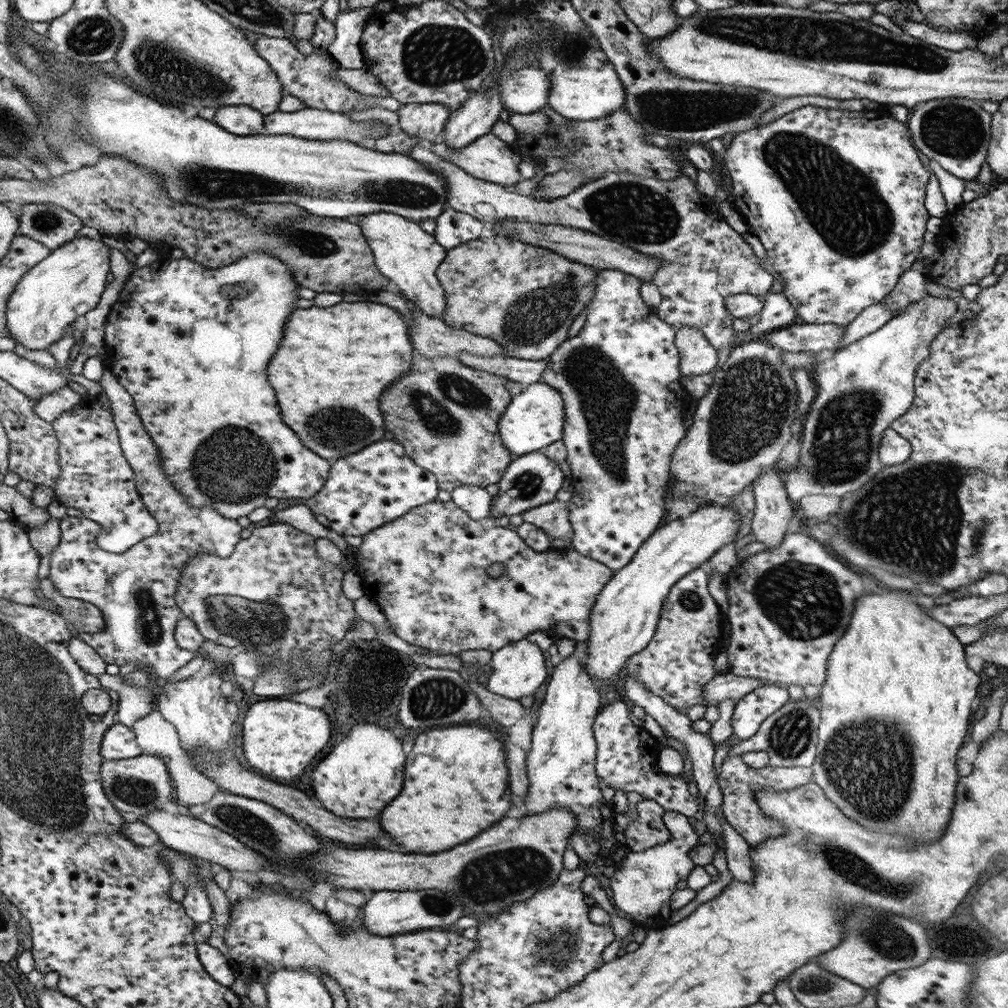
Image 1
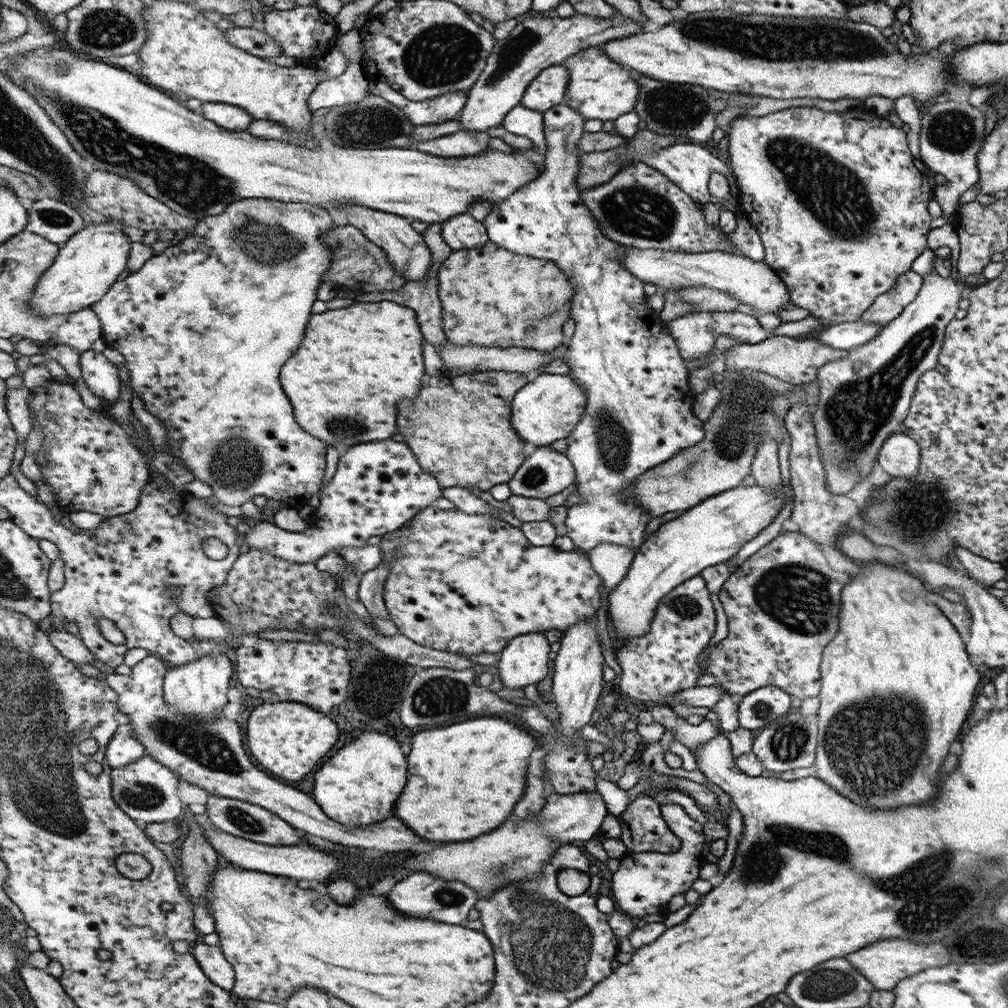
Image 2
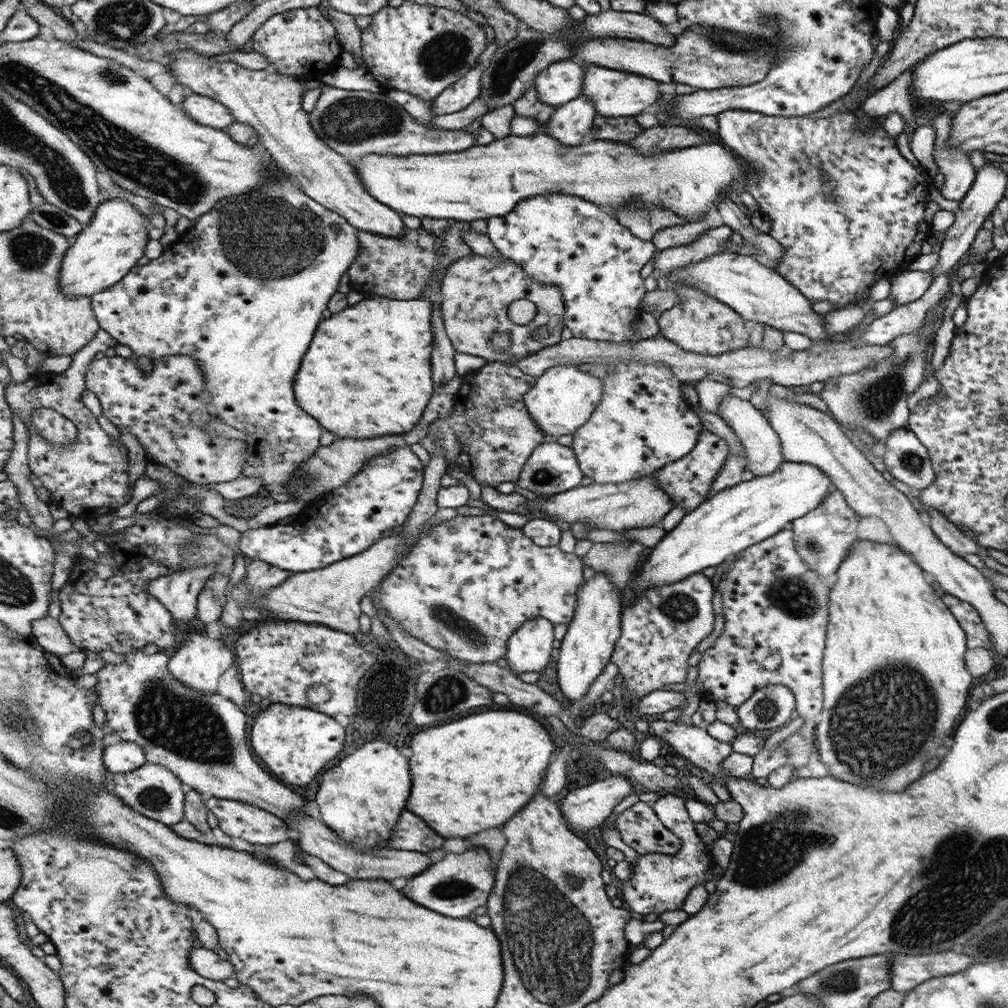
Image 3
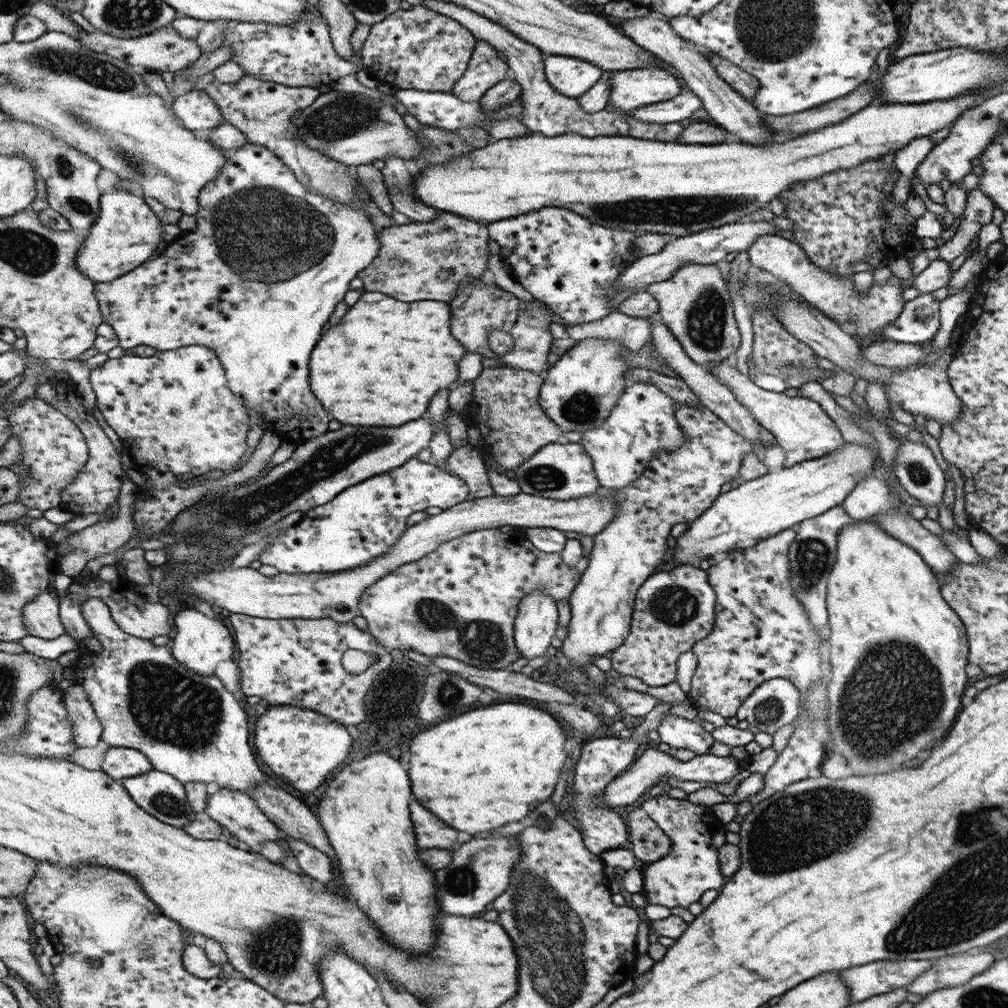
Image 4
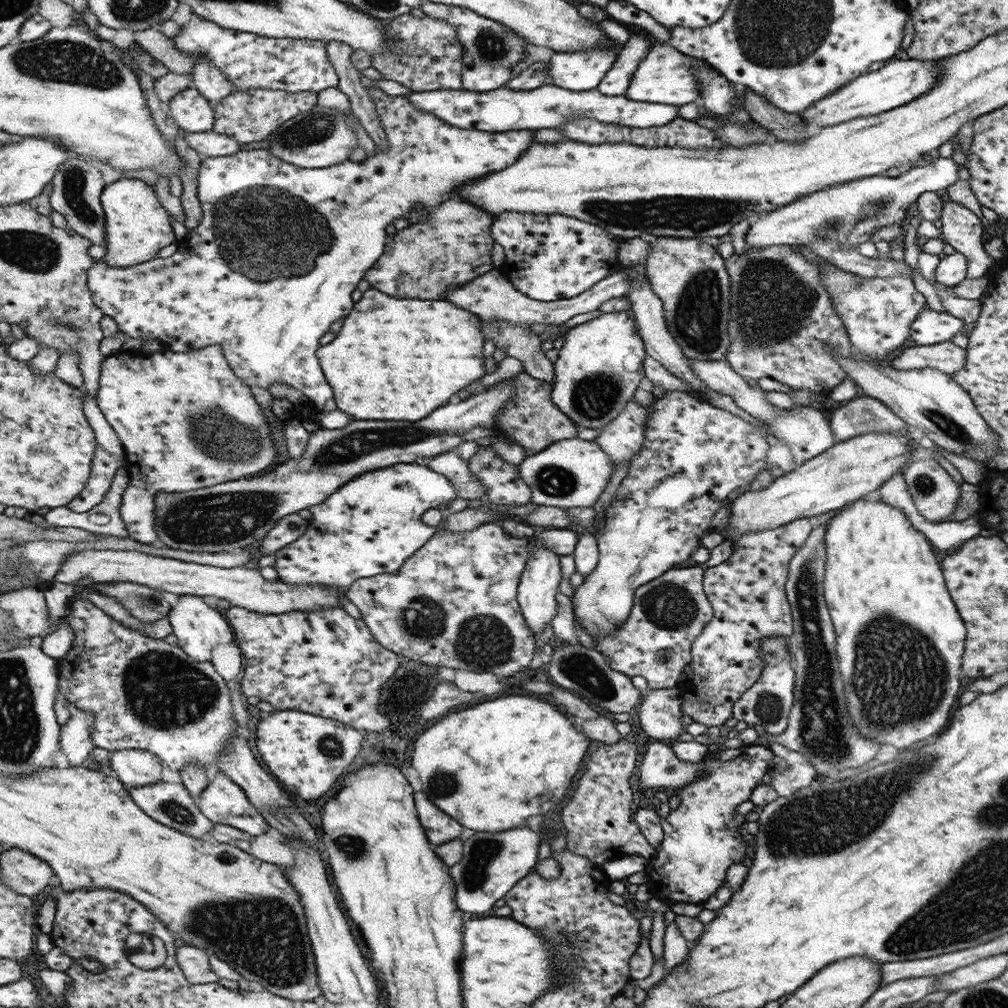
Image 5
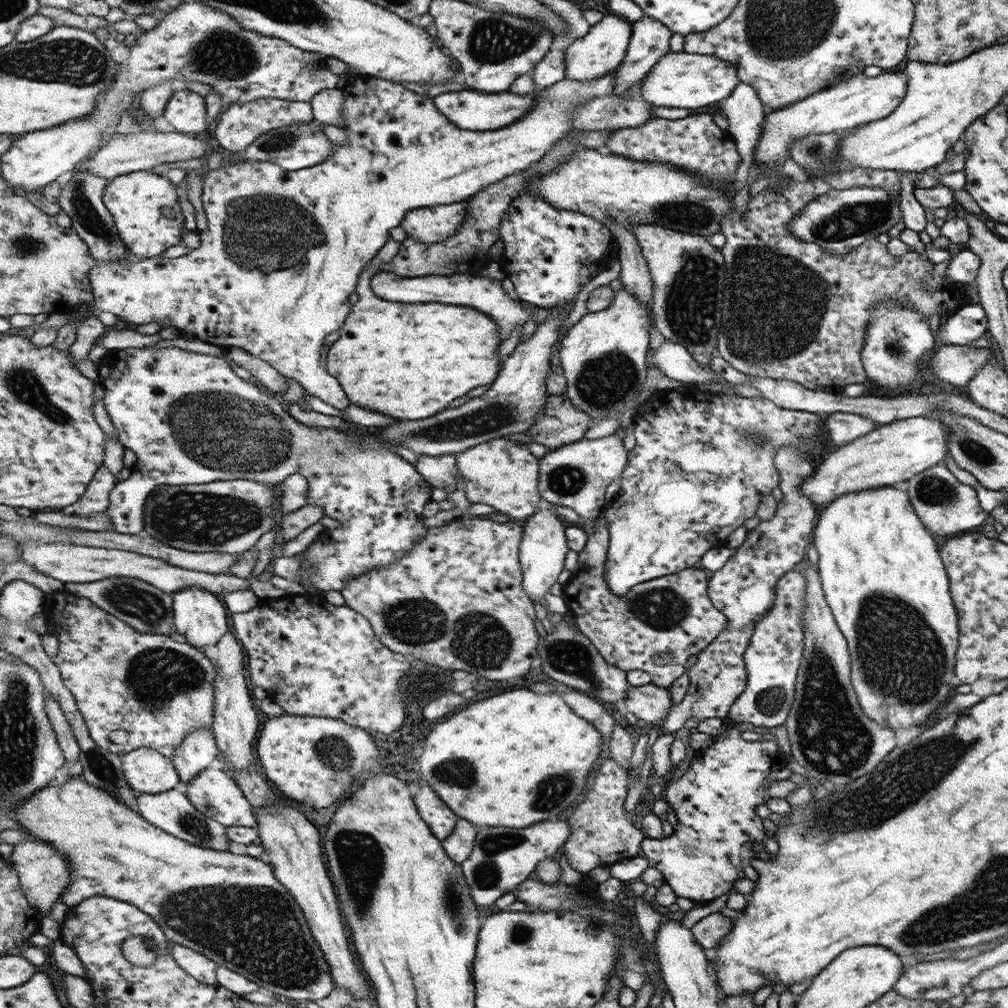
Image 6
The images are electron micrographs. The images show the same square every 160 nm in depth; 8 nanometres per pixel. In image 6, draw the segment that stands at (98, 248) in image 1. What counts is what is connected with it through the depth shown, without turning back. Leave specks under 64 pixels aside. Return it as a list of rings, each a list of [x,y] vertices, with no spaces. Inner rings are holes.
[[[151,171],[132,172],[111,180],[105,188],[106,208],[115,218],[118,234],[131,254],[142,258],[158,257],[170,246],[180,245],[184,216],[178,206],[178,194],[167,177]]]

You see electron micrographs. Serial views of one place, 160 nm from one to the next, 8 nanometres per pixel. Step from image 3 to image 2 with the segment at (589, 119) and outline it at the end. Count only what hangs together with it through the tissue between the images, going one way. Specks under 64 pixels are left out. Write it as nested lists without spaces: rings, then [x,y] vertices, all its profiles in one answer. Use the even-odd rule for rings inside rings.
[[[564,103],[558,104],[547,111],[543,112],[543,125],[544,134],[547,142],[547,151],[544,154],[544,162],[542,165],[542,173],[538,179],[526,185],[526,187],[518,188],[512,197],[498,203],[494,206],[492,212],[486,215],[483,221],[484,227],[487,231],[487,236],[490,243],[501,246],[502,248],[509,249],[514,253],[521,254],[522,256],[531,256],[532,258],[541,258],[542,260],[549,260],[558,265],[558,268],[569,277],[570,284],[574,289],[573,312],[571,315],[572,320],[575,322],[575,331],[572,336],[571,342],[568,344],[566,354],[562,356],[562,360],[566,361],[571,366],[570,375],[579,385],[587,392],[587,404],[581,422],[575,426],[573,432],[568,435],[565,440],[568,442],[568,449],[565,451],[566,456],[573,463],[573,467],[577,469],[578,488],[576,490],[581,494],[583,500],[579,504],[575,504],[568,508],[566,517],[566,534],[576,547],[581,548],[585,552],[593,550],[597,544],[600,543],[614,543],[619,545],[629,546],[631,549],[638,550],[638,547],[645,542],[645,528],[651,522],[651,514],[635,502],[633,498],[625,496],[623,492],[625,488],[634,482],[640,475],[644,475],[646,471],[651,468],[662,465],[666,461],[670,461],[673,456],[681,454],[684,449],[696,447],[702,440],[705,440],[705,421],[696,418],[693,413],[693,403],[695,402],[695,394],[689,387],[689,369],[686,366],[681,354],[678,354],[678,347],[676,340],[673,339],[672,333],[664,328],[664,322],[654,322],[658,318],[654,318],[654,312],[650,312],[646,308],[646,296],[644,296],[644,284],[637,276],[634,276],[622,263],[623,252],[625,248],[612,242],[610,238],[604,236],[604,232],[595,216],[590,213],[585,204],[582,204],[580,192],[578,192],[577,176],[578,176],[578,162],[580,152],[578,149],[578,140],[582,138],[584,132],[585,118],[577,113],[577,110],[567,107]]]

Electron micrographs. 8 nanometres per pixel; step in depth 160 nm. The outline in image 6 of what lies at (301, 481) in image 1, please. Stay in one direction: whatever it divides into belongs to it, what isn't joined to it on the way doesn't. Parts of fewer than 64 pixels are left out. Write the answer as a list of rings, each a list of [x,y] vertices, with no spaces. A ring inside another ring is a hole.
[[[615,71],[607,72],[600,78],[589,81],[570,80],[564,77],[562,80],[551,84],[548,88],[537,90],[537,101],[531,111],[521,116],[514,124],[499,128],[497,131],[473,131],[461,129],[442,113],[433,103],[433,99],[420,95],[405,88],[394,81],[384,80],[380,77],[358,74],[352,77],[341,89],[344,95],[342,102],[342,124],[339,131],[347,134],[347,141],[343,145],[334,145],[332,155],[324,159],[322,163],[312,168],[299,171],[288,171],[270,162],[248,162],[247,160],[228,168],[209,170],[203,180],[202,204],[207,216],[208,229],[196,232],[200,236],[200,247],[190,249],[189,253],[177,258],[152,257],[133,262],[131,259],[119,260],[118,262],[96,262],[89,272],[89,280],[93,287],[93,306],[99,312],[110,312],[120,319],[120,323],[128,324],[135,328],[141,324],[150,322],[165,322],[164,327],[174,327],[181,336],[190,340],[202,340],[208,344],[219,346],[222,350],[229,348],[241,348],[256,358],[269,362],[282,376],[293,378],[298,381],[307,394],[318,397],[320,400],[334,406],[334,408],[348,408],[350,402],[338,384],[334,376],[330,376],[326,367],[322,366],[320,348],[328,334],[340,330],[344,326],[346,316],[350,314],[350,302],[348,296],[357,288],[358,274],[368,268],[370,256],[376,256],[378,251],[389,241],[389,230],[398,227],[404,222],[405,215],[416,208],[430,208],[442,206],[442,204],[456,204],[466,201],[468,198],[478,195],[495,183],[522,173],[544,158],[548,148],[555,146],[559,140],[565,138],[567,132],[573,130],[573,114],[577,108],[593,98],[610,96],[615,92]]]

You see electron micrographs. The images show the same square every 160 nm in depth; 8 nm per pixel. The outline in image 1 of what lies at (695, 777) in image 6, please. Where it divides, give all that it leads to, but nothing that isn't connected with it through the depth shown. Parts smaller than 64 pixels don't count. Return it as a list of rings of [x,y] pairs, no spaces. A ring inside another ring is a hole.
[[[665,811],[663,821],[672,835],[671,840],[666,842],[664,846],[652,847],[643,852],[630,851],[617,866],[617,871],[609,878],[609,887],[612,890],[612,900],[614,900],[613,906],[623,910],[626,914],[630,914],[633,917],[631,920],[638,925],[647,925],[650,922],[666,925],[661,917],[662,906],[668,906],[672,894],[678,888],[678,882],[687,880],[688,875],[696,865],[689,855],[689,852],[699,844],[698,837],[700,834],[695,830],[693,822],[687,816],[674,811]]]

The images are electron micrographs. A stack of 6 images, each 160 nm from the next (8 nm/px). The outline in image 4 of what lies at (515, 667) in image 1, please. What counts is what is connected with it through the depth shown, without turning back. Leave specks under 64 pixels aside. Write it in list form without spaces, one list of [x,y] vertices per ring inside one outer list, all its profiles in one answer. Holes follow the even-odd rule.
[[[532,591],[522,598],[520,614],[516,615],[514,646],[521,652],[520,658],[534,659],[547,655],[552,638],[558,630],[558,608],[554,599],[544,591]]]

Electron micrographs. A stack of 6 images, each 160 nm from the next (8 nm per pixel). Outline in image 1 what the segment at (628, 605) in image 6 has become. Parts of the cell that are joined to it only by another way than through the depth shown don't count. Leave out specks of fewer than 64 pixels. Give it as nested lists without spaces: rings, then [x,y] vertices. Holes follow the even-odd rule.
[[[701,566],[690,572],[669,591],[669,596],[664,602],[657,632],[653,636],[647,648],[637,655],[630,656],[626,664],[628,674],[638,677],[638,681],[644,683],[644,687],[652,692],[652,695],[662,697],[676,712],[687,715],[687,709],[694,704],[707,706],[705,690],[716,678],[716,650],[722,636],[722,618],[720,618],[720,606],[716,600],[708,594],[708,577]]]

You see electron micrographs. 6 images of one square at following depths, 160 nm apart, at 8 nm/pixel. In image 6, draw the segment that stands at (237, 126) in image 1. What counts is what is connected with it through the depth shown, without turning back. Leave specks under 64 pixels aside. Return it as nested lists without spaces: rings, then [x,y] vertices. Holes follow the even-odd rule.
[[[187,88],[174,90],[166,103],[164,118],[180,133],[202,133],[206,130],[204,98]]]

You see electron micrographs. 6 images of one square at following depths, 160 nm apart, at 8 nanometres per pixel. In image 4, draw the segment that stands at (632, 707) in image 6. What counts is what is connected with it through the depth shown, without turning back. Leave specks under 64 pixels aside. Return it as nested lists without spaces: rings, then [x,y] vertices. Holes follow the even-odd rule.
[[[666,713],[654,735],[656,741],[665,742],[677,749],[696,751],[697,755],[709,753],[715,740],[710,732],[705,731],[697,720],[686,720],[680,716]]]

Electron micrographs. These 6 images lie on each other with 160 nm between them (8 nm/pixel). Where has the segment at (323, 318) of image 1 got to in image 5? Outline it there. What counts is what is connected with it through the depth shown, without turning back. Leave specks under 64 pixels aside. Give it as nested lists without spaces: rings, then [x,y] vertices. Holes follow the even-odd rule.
[[[372,288],[363,292],[358,308],[344,320],[338,336],[330,344],[325,342],[322,352],[318,350],[330,384],[338,388],[338,410],[350,414],[354,420],[425,419],[432,410],[446,405],[452,394],[486,374],[483,353],[486,338],[482,338],[478,316],[446,300],[406,300],[388,295]]]

